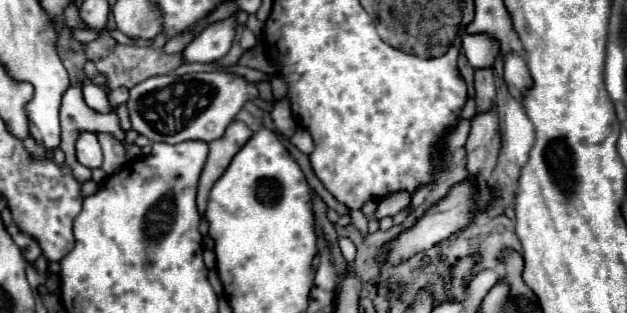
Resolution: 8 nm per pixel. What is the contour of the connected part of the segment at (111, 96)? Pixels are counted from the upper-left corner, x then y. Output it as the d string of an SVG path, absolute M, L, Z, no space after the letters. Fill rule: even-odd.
M115 88L115 90L107 90L107 100L111 104L113 110L117 110L117 106L121 106L127 100L129 90L127 88Z

